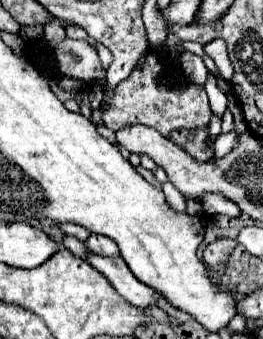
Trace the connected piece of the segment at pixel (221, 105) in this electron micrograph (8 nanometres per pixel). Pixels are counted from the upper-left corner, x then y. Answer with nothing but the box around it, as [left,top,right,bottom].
[206,74,228,118]

